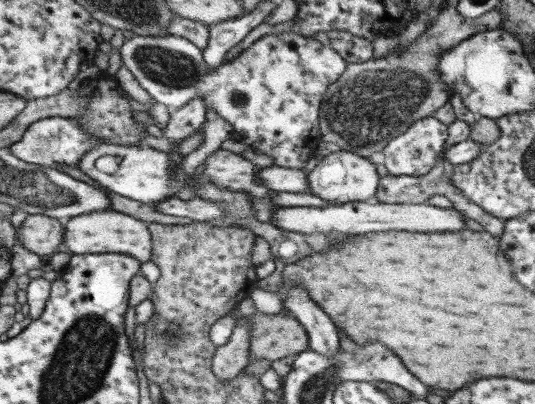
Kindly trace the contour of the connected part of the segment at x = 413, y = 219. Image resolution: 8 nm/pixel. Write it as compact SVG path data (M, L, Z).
M375 200L345 202L326 207L275 206L270 222L279 229L295 233L346 233L347 235L366 234L382 231L408 231L421 233L439 233L461 231L465 229L462 213L452 207L443 209L428 203L381 203Z

